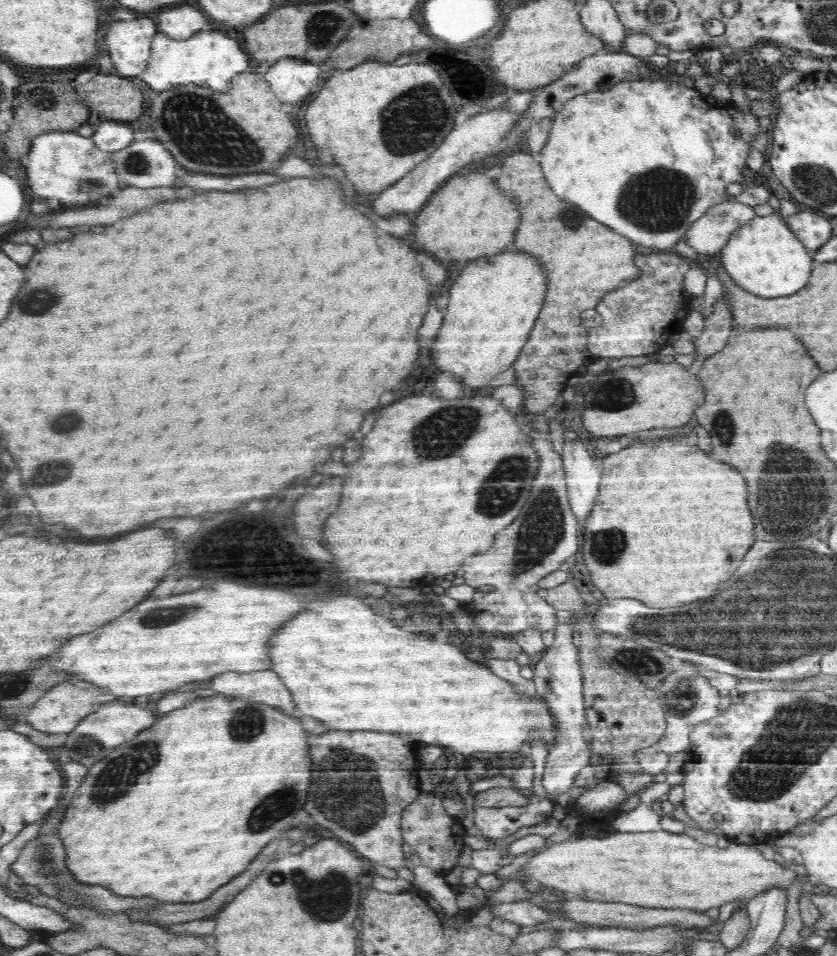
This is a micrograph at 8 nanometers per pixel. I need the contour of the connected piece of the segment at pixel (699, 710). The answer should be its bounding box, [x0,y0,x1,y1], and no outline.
[658,662,721,755]

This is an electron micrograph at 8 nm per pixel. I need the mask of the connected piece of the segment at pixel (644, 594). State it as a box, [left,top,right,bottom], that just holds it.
[581,440,754,608]

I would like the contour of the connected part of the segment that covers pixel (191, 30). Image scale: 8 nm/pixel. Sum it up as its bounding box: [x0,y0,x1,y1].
[155,6,210,40]

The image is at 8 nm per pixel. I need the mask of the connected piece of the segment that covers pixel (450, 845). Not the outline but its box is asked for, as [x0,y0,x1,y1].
[400,792,465,877]

